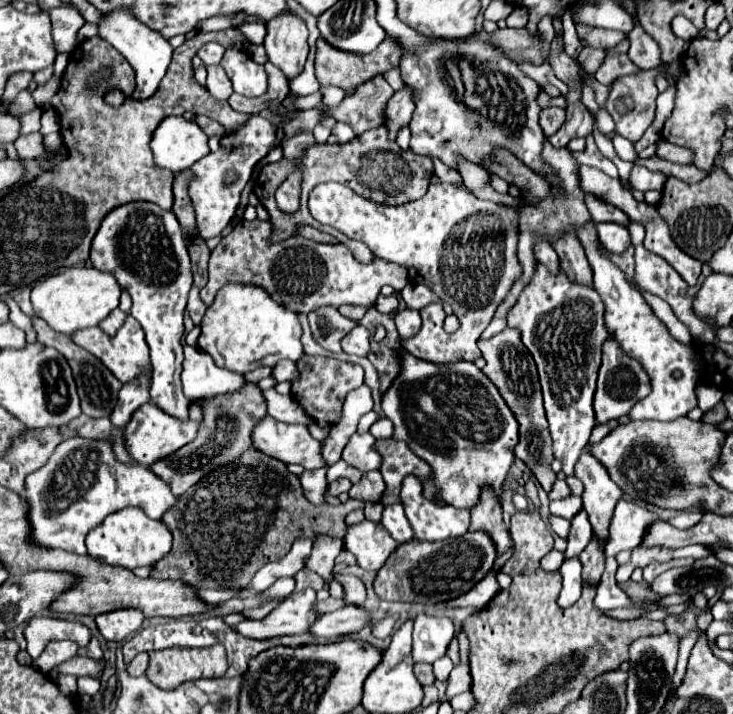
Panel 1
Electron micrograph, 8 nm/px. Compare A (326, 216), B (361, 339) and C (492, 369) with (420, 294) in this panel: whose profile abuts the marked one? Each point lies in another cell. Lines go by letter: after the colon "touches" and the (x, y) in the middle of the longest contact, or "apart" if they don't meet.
A: touches (429, 289)
B: apart
C: apart

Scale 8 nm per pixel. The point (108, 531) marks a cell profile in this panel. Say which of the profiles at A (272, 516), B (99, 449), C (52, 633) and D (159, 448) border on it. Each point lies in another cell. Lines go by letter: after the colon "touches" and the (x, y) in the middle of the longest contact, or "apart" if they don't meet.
A: touches (171, 541)
B: touches (114, 513)
C: apart
D: apart

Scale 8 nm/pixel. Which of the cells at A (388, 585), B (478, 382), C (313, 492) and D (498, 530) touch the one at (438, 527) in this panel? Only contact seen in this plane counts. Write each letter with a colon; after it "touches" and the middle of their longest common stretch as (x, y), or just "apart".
A: touches (440, 540)
B: touches (456, 507)
C: apart
D: touches (469, 520)

